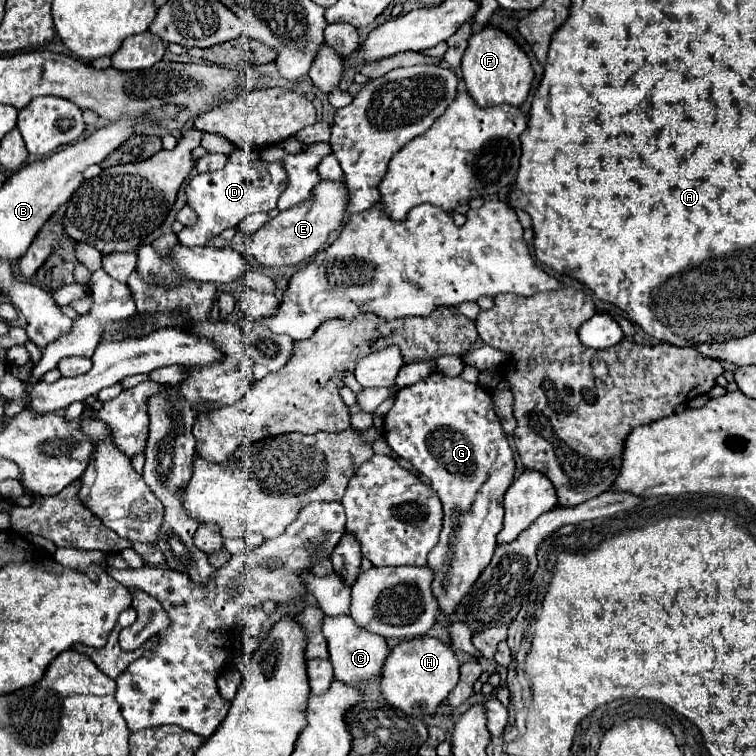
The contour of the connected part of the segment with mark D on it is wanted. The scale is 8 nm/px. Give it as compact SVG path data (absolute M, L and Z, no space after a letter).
M234 149L228 157L228 163L218 171L198 173L186 187L186 201L196 211L198 221L190 227L184 227L178 233L180 243L190 245L208 245L208 241L220 235L228 227L238 227L238 223L250 213L264 211L276 207L278 197L288 185L288 175L282 163L268 163L260 159L258 151Z

